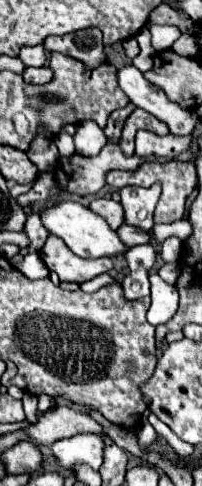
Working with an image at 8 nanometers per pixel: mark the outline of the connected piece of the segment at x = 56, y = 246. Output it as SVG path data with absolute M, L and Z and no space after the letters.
M49 236L39 254L41 254L41 260L45 262L45 266L65 282L81 284L81 282L87 282L87 280L95 278L97 274L109 272L113 268L113 260L105 258L105 256L97 258L97 260L79 258L57 236Z

